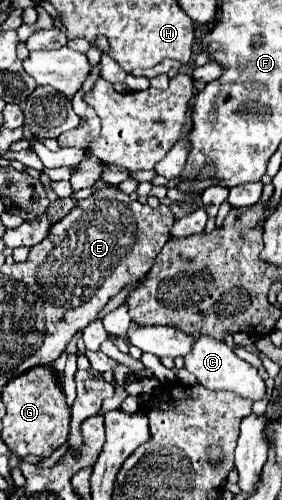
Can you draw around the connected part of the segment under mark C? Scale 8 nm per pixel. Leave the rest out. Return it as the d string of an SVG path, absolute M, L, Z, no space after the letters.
M200 335L196 337L196 343L194 343L194 349L184 357L184 367L198 379L200 385L204 385L206 389L222 389L222 391L234 391L242 397L248 397L252 401L258 401L266 395L266 385L264 381L260 379L258 371L242 361L240 357L236 357L236 353L224 343L224 341L218 341L210 335Z

